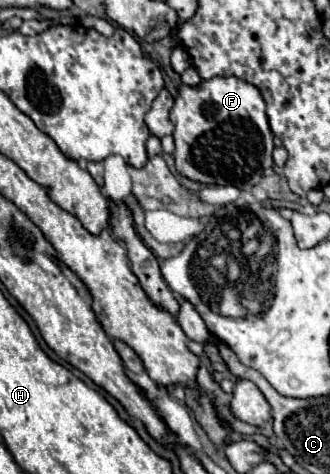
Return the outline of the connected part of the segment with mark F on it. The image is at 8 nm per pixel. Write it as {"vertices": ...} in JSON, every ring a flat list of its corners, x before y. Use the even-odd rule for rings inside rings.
{"vertices":[[214,77,200,81,196,87,180,85,170,119,176,125,176,169,184,177,200,183,250,189,258,185,264,175,272,173,274,135,268,127,264,99,254,85,238,77]]}

